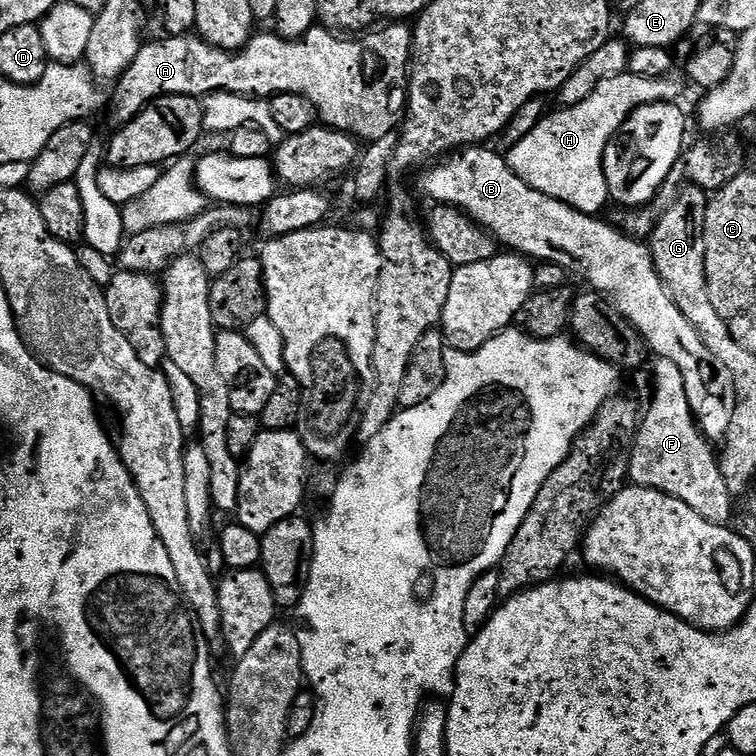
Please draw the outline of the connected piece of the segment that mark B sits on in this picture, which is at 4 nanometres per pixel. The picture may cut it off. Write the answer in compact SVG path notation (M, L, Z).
M469 146L457 151L425 167L425 172L416 180L416 188L436 204L461 208L503 247L505 244L508 247L505 249L532 262L557 264L569 273L576 275L577 272L591 291L612 301L612 305L640 331L640 337L655 355L657 352L660 360L669 360L678 366L693 413L701 414L707 408L718 407L717 365L710 350L706 350L706 342L702 342L698 330L690 326L686 314L678 310L668 287L656 272L649 245L628 235L615 223L600 220L604 218L599 215L580 212L566 202L534 190L518 178L507 159L496 152L491 152L488 146Z

